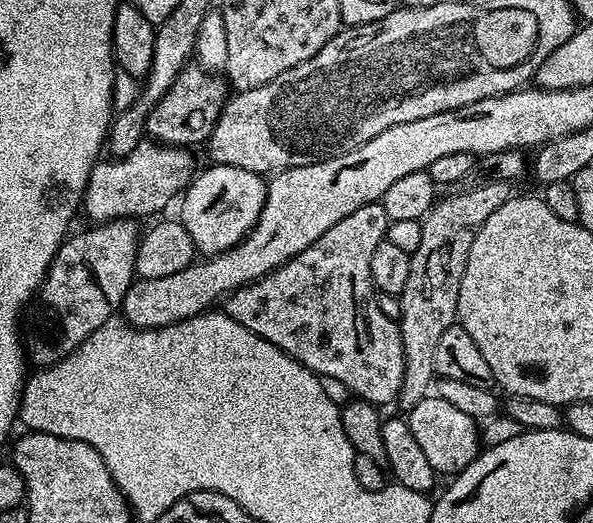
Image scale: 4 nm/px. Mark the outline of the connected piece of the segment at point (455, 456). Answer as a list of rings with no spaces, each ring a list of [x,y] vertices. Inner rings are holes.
[[[428,394],[421,402],[417,402],[417,406],[413,406],[413,410],[406,417],[406,422],[413,430],[413,438],[417,438],[425,458],[429,458],[429,466],[433,466],[436,474],[454,474],[465,470],[465,466],[469,466],[469,462],[473,462],[481,451],[481,428],[477,421],[469,418],[469,414],[462,410],[456,410],[451,403],[445,402],[437,395]]]

